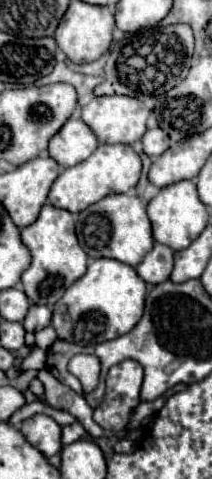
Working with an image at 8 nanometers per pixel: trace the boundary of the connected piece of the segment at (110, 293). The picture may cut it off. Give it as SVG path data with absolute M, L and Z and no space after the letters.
M92 259L84 277L80 277L54 305L52 327L60 339L80 345L96 345L128 333L144 313L146 283L132 265L116 259Z

